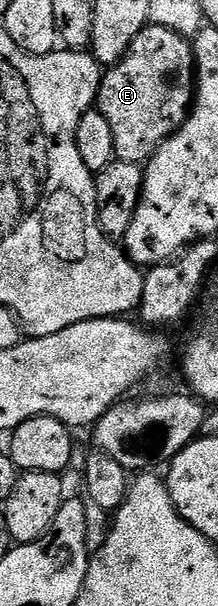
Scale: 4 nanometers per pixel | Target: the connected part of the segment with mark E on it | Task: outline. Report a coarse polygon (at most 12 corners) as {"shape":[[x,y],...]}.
{"shape":[[149,24],[101,76],[116,146],[147,139],[164,77],[189,96],[189,38]]}

